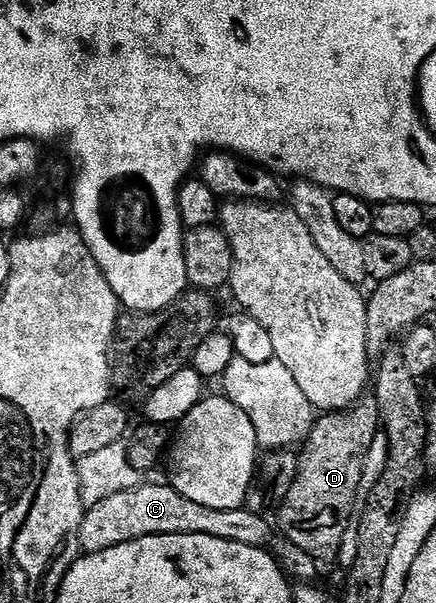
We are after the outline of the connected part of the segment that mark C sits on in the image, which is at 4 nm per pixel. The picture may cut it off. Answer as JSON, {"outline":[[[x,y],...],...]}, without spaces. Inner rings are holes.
{"outline":[[[171,484],[148,485],[119,492],[92,505],[84,514],[80,528],[80,546],[85,552],[97,553],[108,550],[118,543],[149,537],[154,534],[202,534],[214,535],[214,539],[230,539],[234,543],[267,546],[272,537],[267,516],[251,513],[247,507],[230,511],[214,511],[214,507],[203,507],[191,502]]]}

